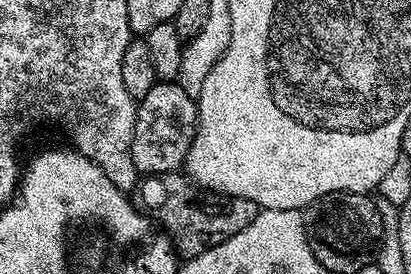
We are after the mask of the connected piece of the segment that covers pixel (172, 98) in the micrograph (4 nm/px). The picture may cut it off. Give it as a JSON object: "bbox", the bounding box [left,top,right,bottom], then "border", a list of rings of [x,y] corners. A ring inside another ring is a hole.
{"bbox":[130,80,196,174],"border":[[[157,80],[144,97],[139,98],[134,119],[134,139],[130,155],[137,174],[174,173],[188,158],[190,143],[196,134],[196,98],[182,91],[179,80]]]}

